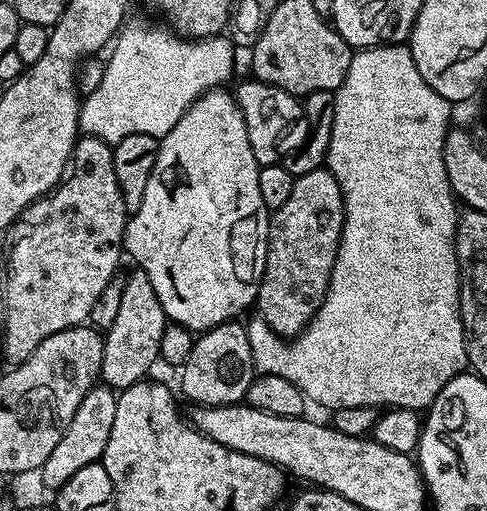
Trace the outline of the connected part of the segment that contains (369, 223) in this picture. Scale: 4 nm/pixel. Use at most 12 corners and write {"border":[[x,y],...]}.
{"border":[[350,58],[322,306],[258,373],[425,411],[467,368],[451,102]]}

